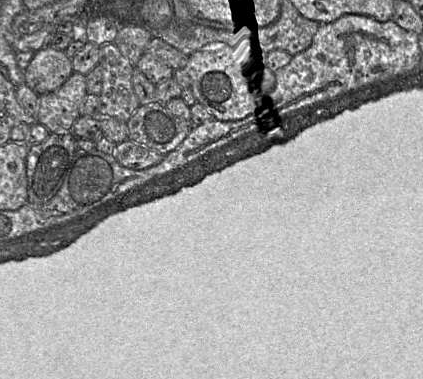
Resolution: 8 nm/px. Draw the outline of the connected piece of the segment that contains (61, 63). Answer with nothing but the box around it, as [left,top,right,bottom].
[24,46,72,95]

